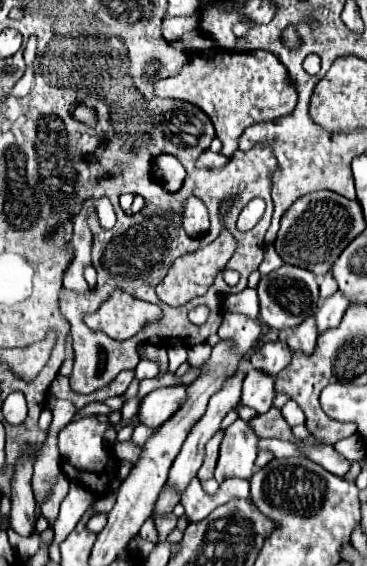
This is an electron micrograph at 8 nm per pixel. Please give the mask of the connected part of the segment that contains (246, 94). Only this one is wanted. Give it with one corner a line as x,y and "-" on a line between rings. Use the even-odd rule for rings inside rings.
220,49
190,51
184,69
176,77
156,81
154,93
162,99
182,99
202,109
210,117
226,157
232,157
238,149
238,137
246,127
288,115
298,99
288,83
286,67
276,55
262,49
252,53
230,53

